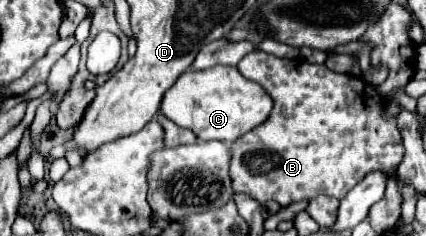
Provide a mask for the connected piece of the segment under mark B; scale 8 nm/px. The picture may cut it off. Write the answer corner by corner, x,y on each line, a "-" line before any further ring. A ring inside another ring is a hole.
250,52
238,62
238,70
266,88
274,100
274,108
268,120
254,130
246,132
232,144
230,178
234,192
246,192
258,202
276,200
286,206
302,198
316,198
320,194
344,198
368,172
384,170
394,174
404,156
402,136
396,128
396,120
384,120
384,100
370,84
352,74
336,74
326,66
308,64
302,58
278,58
262,52

